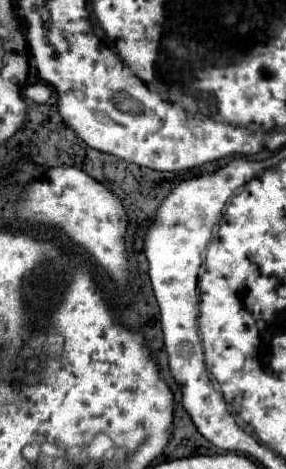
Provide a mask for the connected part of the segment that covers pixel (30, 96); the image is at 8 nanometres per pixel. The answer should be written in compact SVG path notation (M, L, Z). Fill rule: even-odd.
M30 84L30 86L24 88L22 94L24 94L26 100L32 100L32 102L36 102L36 104L46 104L46 102L50 100L52 90L50 90L50 86L46 86L46 84Z

